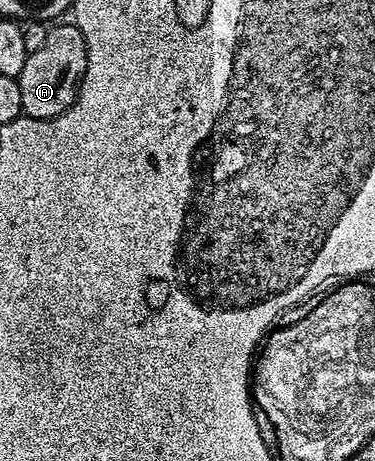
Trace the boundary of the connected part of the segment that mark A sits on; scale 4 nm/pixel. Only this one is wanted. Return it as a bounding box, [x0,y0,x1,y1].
[16,23,88,119]

